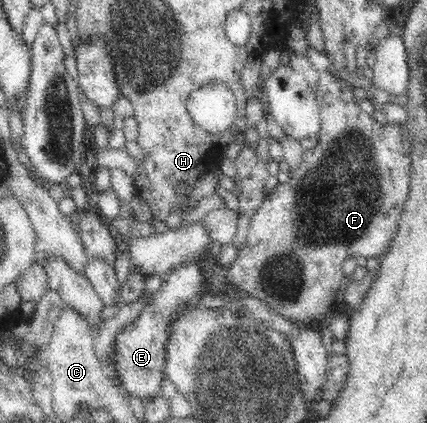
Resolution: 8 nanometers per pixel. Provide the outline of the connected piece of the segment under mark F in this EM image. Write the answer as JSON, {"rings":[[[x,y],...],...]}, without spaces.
{"rings":[[[320,72],[320,79],[318,81],[318,89],[314,91],[317,104],[319,104],[319,111],[321,116],[321,129],[319,131],[319,141],[313,149],[305,150],[301,165],[295,171],[289,172],[289,180],[284,183],[279,183],[272,190],[268,190],[268,195],[263,202],[263,205],[257,209],[255,215],[250,219],[250,226],[248,229],[247,241],[245,245],[239,250],[235,261],[230,266],[225,268],[225,281],[231,289],[235,289],[237,293],[243,293],[249,298],[259,299],[265,301],[269,306],[271,312],[280,314],[293,322],[303,322],[305,320],[319,320],[327,317],[329,307],[333,305],[337,291],[339,291],[340,284],[346,280],[345,275],[341,269],[343,261],[349,257],[362,256],[366,259],[382,256],[387,253],[395,234],[398,230],[398,221],[403,211],[407,196],[410,192],[410,165],[411,165],[411,140],[410,133],[405,125],[391,125],[389,123],[381,125],[375,121],[373,116],[362,112],[359,105],[355,103],[353,97],[353,90],[345,84],[341,84],[331,76],[331,73]]]}

